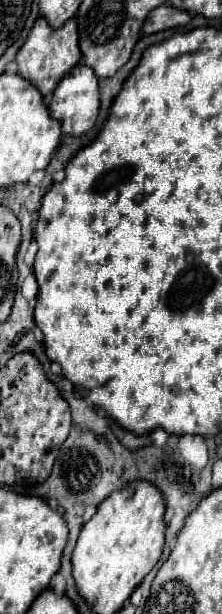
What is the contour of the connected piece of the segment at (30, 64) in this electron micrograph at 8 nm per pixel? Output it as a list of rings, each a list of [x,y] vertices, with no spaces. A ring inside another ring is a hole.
[[[40,17],[36,21],[36,25],[32,27],[26,43],[20,47],[18,55],[16,55],[16,63],[18,63],[18,75],[30,79],[30,83],[34,83],[40,93],[44,97],[50,97],[54,93],[54,89],[58,87],[58,83],[62,81],[62,77],[80,63],[80,49],[78,49],[78,21],[70,19],[66,21],[60,29],[50,27],[50,23]]]

